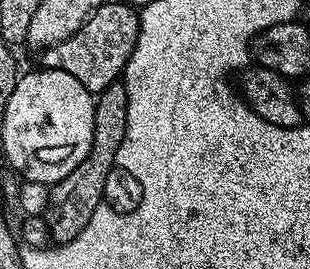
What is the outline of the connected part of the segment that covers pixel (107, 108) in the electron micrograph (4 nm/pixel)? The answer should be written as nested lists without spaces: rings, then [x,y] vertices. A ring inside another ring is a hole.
[[[118,82],[107,86],[95,100],[95,130],[91,150],[67,178],[58,180],[49,190],[49,209],[44,214],[49,227],[49,235],[54,241],[68,242],[80,236],[84,228],[94,223],[93,215],[97,207],[102,207],[105,198],[107,174],[117,163],[117,151],[125,141],[127,130],[127,94],[124,83]]]

